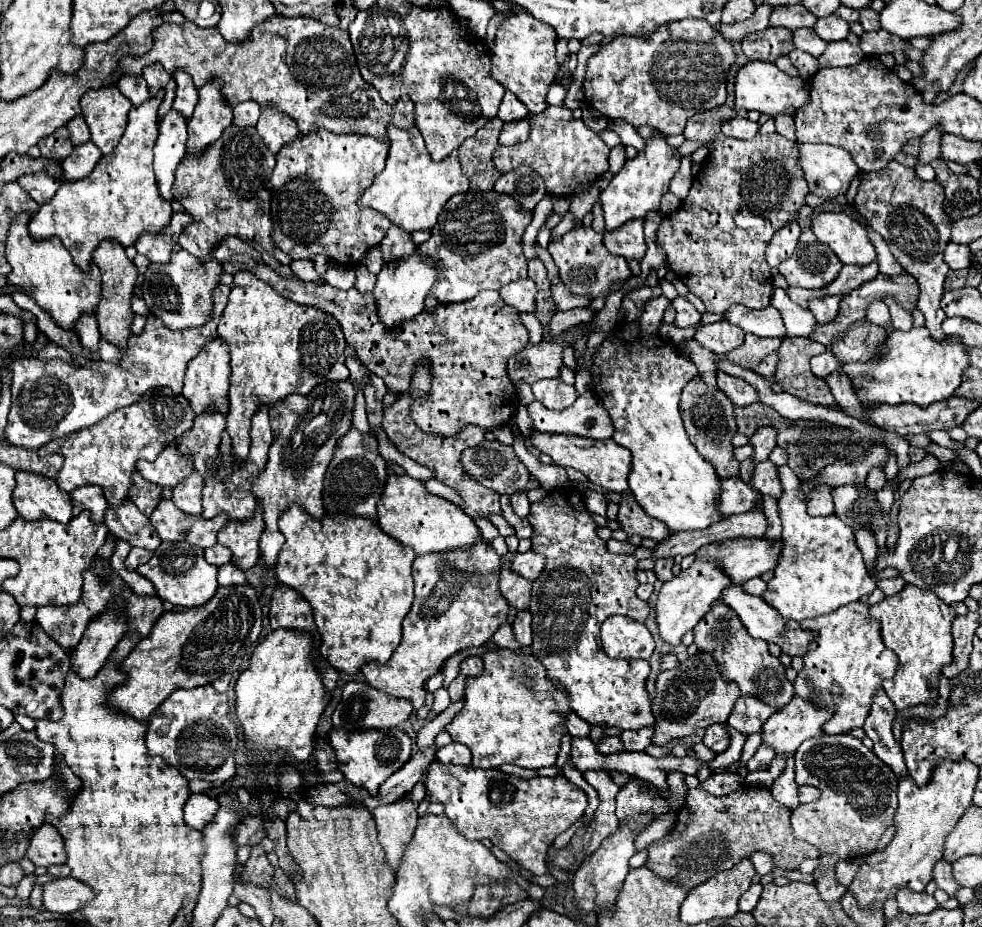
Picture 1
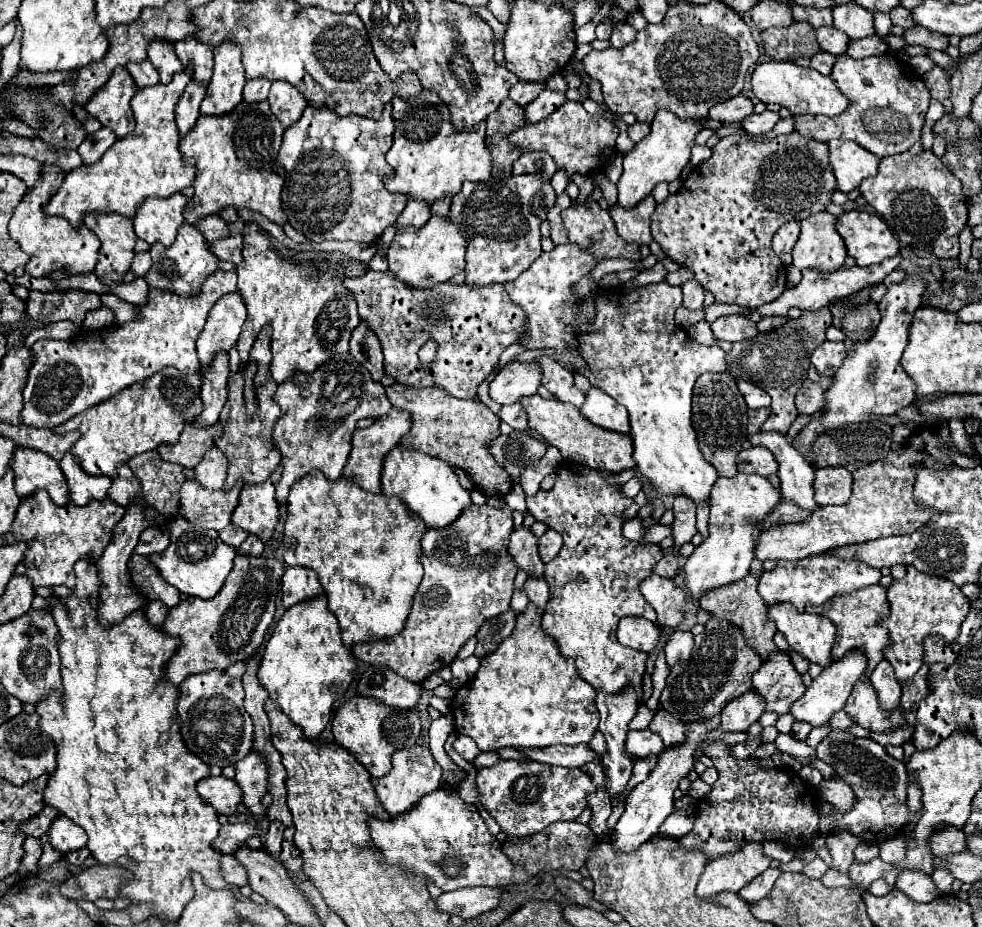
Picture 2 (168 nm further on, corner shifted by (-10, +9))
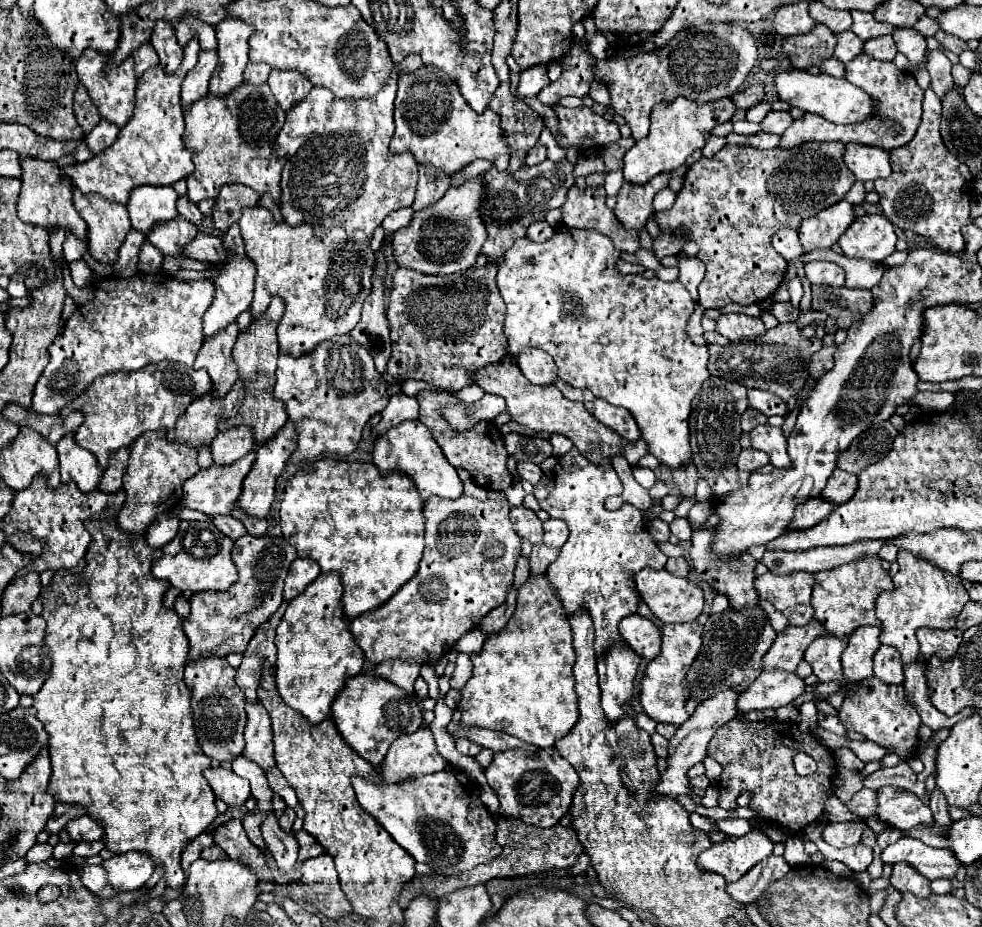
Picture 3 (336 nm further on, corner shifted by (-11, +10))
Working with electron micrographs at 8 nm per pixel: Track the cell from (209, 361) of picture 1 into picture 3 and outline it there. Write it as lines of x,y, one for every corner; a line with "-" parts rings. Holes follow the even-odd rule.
233,255
225,269
215,277
215,299
203,317
203,335
211,337
235,323
253,301
255,265
247,257

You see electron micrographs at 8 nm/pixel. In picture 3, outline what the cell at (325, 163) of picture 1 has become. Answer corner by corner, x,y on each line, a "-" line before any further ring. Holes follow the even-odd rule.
397,75
369,99
337,99
331,91
313,87
311,93
287,113
287,121
277,137
275,153
285,157
281,191
283,203
281,213
289,225
313,225
329,229
333,225
345,227
351,235
361,229
369,237
381,225
381,221
403,207
409,207
415,197
417,187
417,163
411,153
393,155
389,151
389,141
393,137
393,101
397,91

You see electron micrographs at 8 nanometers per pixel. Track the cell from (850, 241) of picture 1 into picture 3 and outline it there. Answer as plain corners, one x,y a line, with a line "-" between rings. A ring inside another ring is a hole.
883,215
857,217
839,239
839,247
847,257
867,259
875,263
887,259
895,251
895,243
895,227

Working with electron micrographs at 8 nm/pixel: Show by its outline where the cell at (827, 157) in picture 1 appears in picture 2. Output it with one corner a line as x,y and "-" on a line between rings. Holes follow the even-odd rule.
830,140
830,162
838,180
838,190
850,192
860,186
864,178
878,174
880,158
872,152
860,148
860,144
850,140

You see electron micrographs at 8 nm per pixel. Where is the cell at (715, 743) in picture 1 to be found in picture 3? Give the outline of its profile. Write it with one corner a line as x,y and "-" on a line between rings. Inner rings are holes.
781,669
763,671
757,681
753,681
753,685
739,695
737,711
749,713
755,709
779,709
793,703
793,699
803,691
805,683
795,673
783,673

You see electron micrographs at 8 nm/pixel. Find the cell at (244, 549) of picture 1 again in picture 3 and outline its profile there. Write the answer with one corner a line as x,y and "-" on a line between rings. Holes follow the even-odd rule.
287,421
285,427
271,441
267,441
265,445
261,445
257,449
257,459
255,459
251,471
247,473
245,481
243,481
243,491
241,491
241,497
239,497
239,503
237,503
239,509
249,513
251,517
267,519
269,509
271,509
271,505
275,501
275,481
281,475
287,459
295,451
295,445
297,445
297,435
295,435
295,429
293,429
291,421

